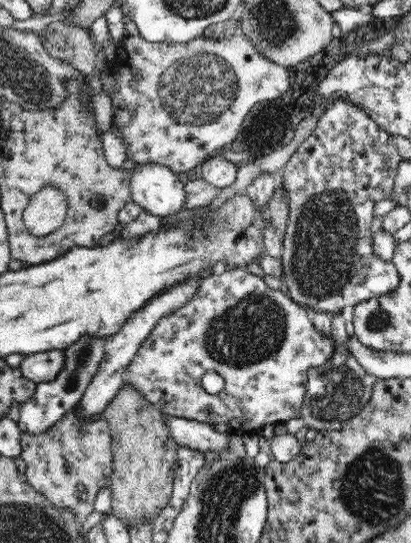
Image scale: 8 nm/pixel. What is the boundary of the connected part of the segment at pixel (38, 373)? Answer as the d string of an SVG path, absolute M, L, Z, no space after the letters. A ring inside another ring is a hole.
M52 350L23 356L19 369L25 378L36 383L57 377L63 369L63 350Z

